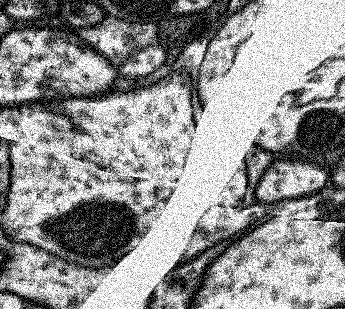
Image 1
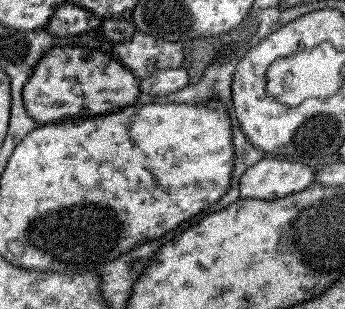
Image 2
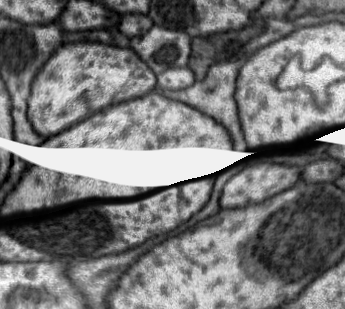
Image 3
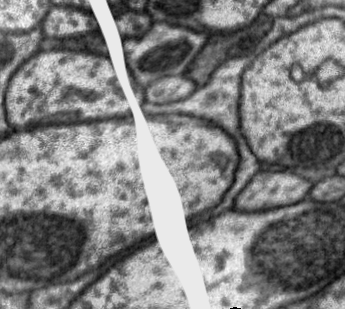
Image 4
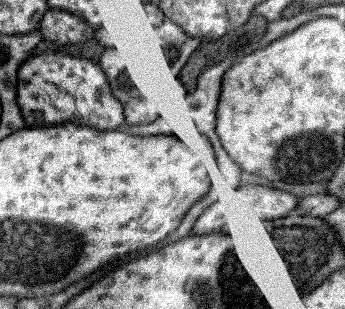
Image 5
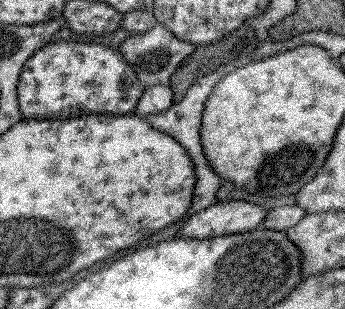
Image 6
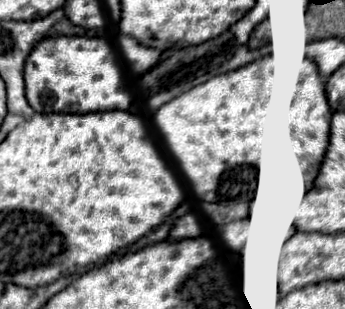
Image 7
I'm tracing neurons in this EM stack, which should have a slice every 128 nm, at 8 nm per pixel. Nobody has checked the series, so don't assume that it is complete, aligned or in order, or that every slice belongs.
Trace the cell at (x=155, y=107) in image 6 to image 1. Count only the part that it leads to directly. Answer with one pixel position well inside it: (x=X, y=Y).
(x=146, y=62)

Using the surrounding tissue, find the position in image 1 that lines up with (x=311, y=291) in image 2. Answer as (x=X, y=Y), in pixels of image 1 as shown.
(x=341, y=300)

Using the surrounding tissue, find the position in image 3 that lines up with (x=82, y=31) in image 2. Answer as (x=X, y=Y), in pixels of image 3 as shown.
(x=95, y=28)

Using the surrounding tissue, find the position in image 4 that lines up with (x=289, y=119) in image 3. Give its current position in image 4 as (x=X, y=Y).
(x=294, y=113)

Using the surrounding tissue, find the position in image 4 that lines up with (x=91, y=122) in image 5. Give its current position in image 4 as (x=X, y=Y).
(x=96, y=114)

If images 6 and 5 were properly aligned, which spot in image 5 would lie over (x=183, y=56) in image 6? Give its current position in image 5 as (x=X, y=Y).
(x=191, y=53)

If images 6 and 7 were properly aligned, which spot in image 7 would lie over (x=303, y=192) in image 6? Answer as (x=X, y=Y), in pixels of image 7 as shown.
(x=312, y=198)

